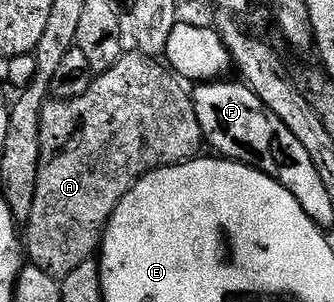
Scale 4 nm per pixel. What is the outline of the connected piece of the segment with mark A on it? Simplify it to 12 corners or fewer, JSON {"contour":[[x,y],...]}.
{"contour":[[123,53],[47,101],[33,267],[95,258],[137,179],[199,158],[191,92]]}

